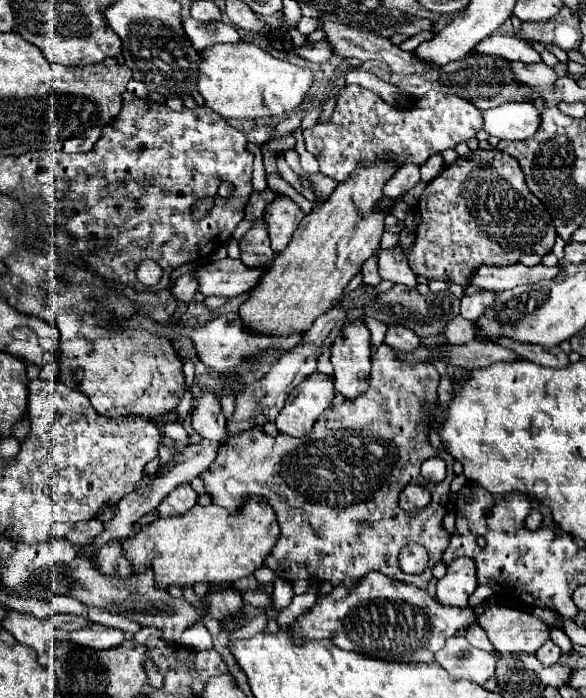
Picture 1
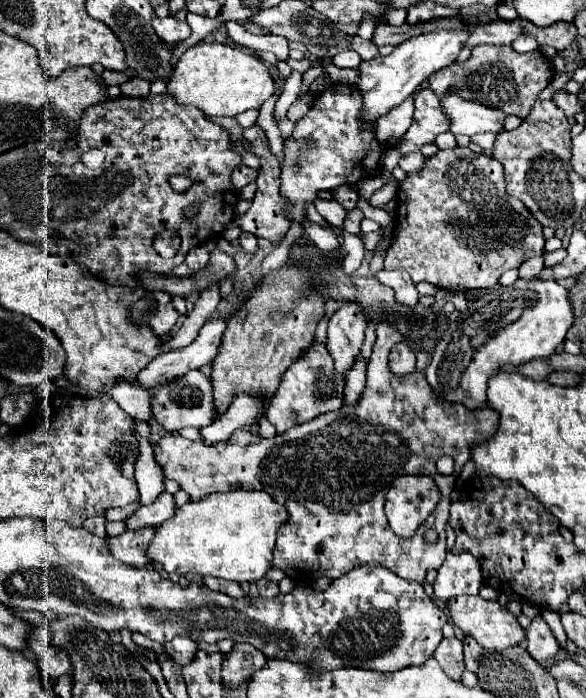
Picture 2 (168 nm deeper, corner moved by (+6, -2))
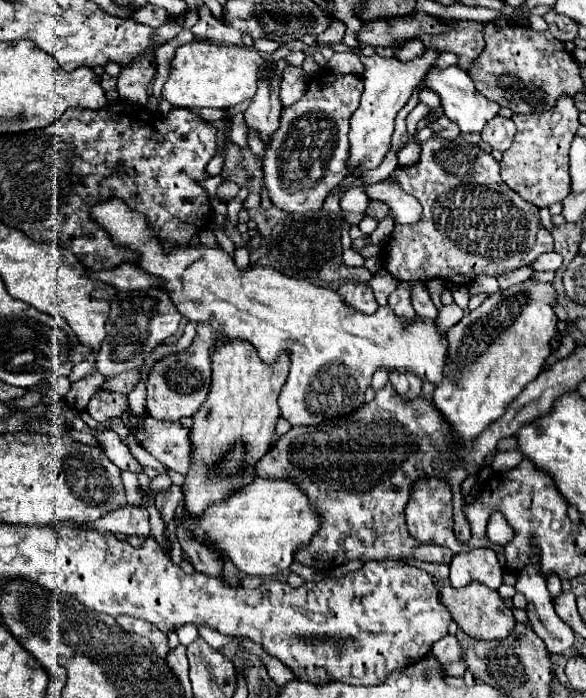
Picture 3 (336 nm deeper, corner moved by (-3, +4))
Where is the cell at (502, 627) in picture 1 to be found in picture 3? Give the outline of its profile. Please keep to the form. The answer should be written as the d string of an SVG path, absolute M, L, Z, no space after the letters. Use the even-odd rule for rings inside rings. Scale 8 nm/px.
M471 582L469 586L463 588L445 586L439 590L439 598L447 606L453 620L459 624L459 628L475 640L503 640L503 636L509 636L509 632L515 628L513 612L503 604L499 592L479 582Z

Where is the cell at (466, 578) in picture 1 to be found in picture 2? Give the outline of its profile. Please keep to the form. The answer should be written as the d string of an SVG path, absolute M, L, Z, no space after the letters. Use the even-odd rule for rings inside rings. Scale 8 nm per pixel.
M448 552L442 568L438 570L438 578L434 582L434 594L438 600L446 602L458 594L478 594L482 582L484 578L480 562L472 554Z

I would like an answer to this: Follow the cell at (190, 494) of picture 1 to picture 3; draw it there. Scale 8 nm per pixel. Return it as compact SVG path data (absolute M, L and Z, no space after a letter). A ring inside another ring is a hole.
M123 506L97 522L81 524L81 528L95 528L97 532L113 532L113 534L139 534L149 536L149 514L143 506Z

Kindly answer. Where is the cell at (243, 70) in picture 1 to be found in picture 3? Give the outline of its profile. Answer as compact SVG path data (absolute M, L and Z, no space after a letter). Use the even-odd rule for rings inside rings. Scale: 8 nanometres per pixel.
M207 40L189 42L175 52L169 80L163 86L163 98L171 106L181 108L207 106L229 110L245 100L251 100L261 80L271 80L271 74L267 72L267 60L255 48L211 44Z

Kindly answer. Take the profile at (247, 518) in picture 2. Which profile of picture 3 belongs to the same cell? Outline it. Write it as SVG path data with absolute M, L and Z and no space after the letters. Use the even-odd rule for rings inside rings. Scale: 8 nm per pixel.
M255 478L231 496L211 504L201 520L187 514L183 526L197 542L203 542L205 548L227 556L241 574L275 576L291 566L293 552L305 548L319 530L319 516L295 484L287 480Z

